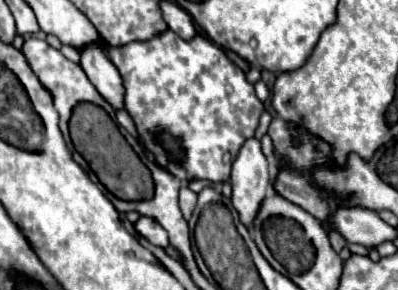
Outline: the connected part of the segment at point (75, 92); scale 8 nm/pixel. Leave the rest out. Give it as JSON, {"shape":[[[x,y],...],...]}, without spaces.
{"shape":[[[30,38],[30,40],[26,40],[26,42],[24,42],[24,48],[22,48],[22,54],[26,56],[26,62],[28,62],[28,66],[32,68],[32,72],[38,76],[40,84],[42,84],[42,86],[44,86],[44,88],[52,94],[54,108],[56,108],[56,110],[58,110],[58,114],[60,114],[60,130],[62,130],[64,140],[73,159],[79,163],[85,171],[89,171],[90,168],[88,163],[78,152],[75,151],[71,138],[68,138],[68,116],[70,116],[72,108],[74,108],[78,102],[84,101],[94,102],[94,104],[101,106],[106,110],[106,112],[108,112],[112,119],[116,120],[114,109],[110,106],[110,104],[108,104],[108,102],[104,102],[104,100],[100,98],[98,90],[92,86],[92,82],[88,80],[88,76],[84,74],[84,70],[82,70],[78,64],[70,62],[68,58],[64,58],[60,50],[56,50],[56,48],[48,46],[44,40],[38,40],[38,38]]]}

